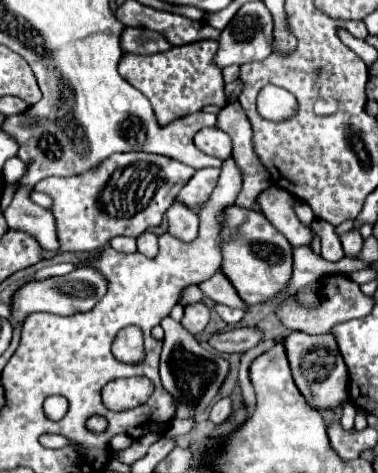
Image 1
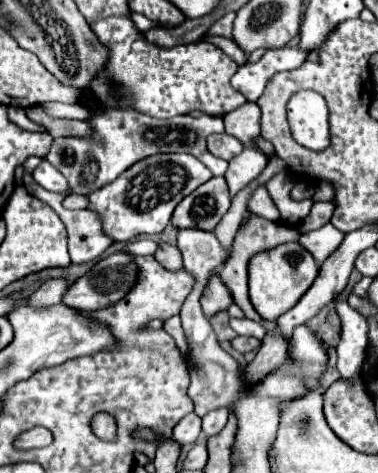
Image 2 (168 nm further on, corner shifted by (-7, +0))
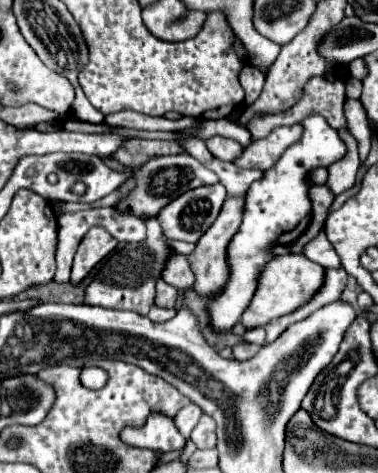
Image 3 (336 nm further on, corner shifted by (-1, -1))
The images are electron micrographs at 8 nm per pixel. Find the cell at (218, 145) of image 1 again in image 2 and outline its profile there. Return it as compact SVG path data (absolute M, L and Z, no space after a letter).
M222 132L222 134L212 134L212 136L208 136L206 142L208 142L208 150L210 150L214 156L222 158L222 160L234 158L234 156L240 154L242 148L244 148L244 146L240 146L240 140L232 138L232 136L226 134L226 132Z

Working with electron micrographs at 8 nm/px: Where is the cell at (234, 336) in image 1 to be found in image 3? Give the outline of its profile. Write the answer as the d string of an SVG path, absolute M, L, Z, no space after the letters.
M244 343L244 345L236 345L232 351L234 351L234 359L238 361L246 361L246 359L252 359L262 347L258 345L252 345L252 343Z

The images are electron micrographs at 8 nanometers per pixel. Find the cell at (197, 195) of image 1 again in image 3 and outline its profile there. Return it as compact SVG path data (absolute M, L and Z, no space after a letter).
M222 183L182 193L158 213L158 221L164 229L164 235L168 239L196 243L216 221L224 199L226 189Z

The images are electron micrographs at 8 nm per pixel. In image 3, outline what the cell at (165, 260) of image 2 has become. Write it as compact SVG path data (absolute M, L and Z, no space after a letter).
M178 253L172 255L170 263L166 265L166 271L162 273L162 279L168 285L172 285L172 287L176 287L180 291L192 289L192 285L194 285L194 273L192 273L192 269L188 265L188 259L184 255L178 255Z

